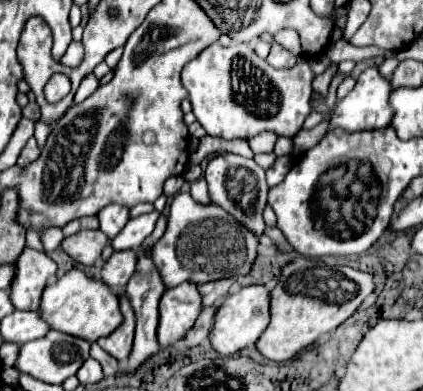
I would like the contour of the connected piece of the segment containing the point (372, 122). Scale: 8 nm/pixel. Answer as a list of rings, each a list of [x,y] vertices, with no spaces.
[[[369,67],[365,69],[359,79],[357,85],[353,87],[353,91],[343,97],[341,101],[337,101],[337,107],[331,113],[331,121],[329,121],[329,131],[333,129],[343,129],[343,131],[367,131],[367,129],[381,129],[387,127],[391,117],[393,117],[393,109],[389,109],[389,93],[391,93],[391,85],[389,79],[381,77],[377,67]]]

